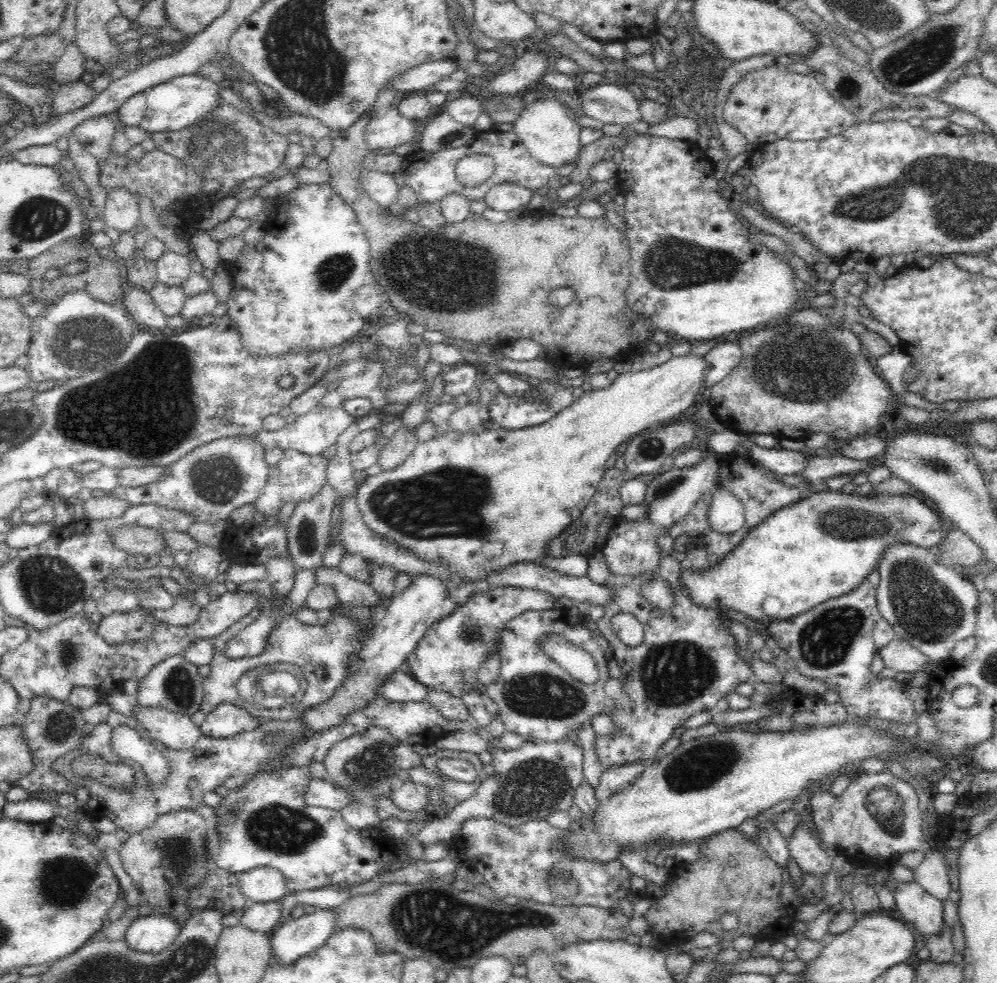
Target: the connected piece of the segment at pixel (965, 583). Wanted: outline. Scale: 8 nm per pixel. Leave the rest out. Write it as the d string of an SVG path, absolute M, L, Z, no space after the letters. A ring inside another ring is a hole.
M903 542L898 545L888 545L884 548L876 565L875 571L880 576L876 590L876 607L878 607L880 618L888 621L894 629L896 638L906 641L936 664L940 664L950 658L951 650L956 642L974 634L978 592L963 575L938 562L935 549L903 544Z

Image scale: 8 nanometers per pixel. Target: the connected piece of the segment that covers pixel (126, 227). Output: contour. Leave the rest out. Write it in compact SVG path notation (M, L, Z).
M115 188L107 194L105 209L103 210L104 224L119 231L134 235L138 226L140 213L136 195L128 193L126 189Z

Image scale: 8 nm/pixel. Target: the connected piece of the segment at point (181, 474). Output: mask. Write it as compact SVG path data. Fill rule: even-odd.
M244 436L242 438L222 438L214 440L210 444L204 444L196 450L192 450L174 464L167 466L165 475L154 483L136 488L124 487L118 485L110 493L114 498L126 501L128 506L138 506L143 504L154 504L156 506L166 507L174 511L182 511L194 517L193 522L207 522L216 524L216 522L227 521L230 513L244 504L253 503L262 491L268 478L268 464L264 461L265 449L255 442L253 436Z

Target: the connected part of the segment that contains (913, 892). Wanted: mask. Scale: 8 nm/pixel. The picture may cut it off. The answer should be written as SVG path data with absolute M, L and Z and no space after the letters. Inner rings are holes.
M915 880L896 882L892 895L895 914L902 914L914 930L918 930L924 936L938 934L942 930L943 902L924 890Z

